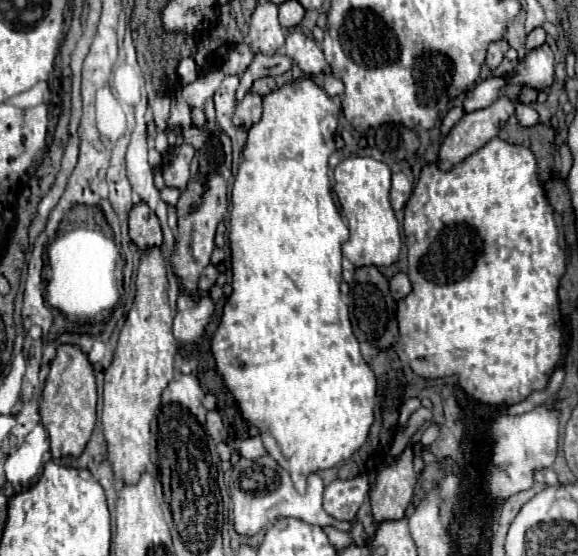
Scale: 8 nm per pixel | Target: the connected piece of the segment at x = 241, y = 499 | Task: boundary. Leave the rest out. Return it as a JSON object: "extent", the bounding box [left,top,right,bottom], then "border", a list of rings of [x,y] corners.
{"extent":[229,456,351,536],"border":[[[261,456],[255,460],[241,458],[231,470],[229,490],[233,500],[233,526],[235,532],[241,536],[255,536],[261,528],[265,528],[269,522],[277,518],[297,518],[313,526],[335,526],[337,530],[343,532],[351,530],[349,522],[339,522],[325,514],[321,506],[323,482],[317,474],[311,474],[311,478],[307,478],[307,490],[305,494],[299,494],[293,488],[289,474],[271,456]]]}

